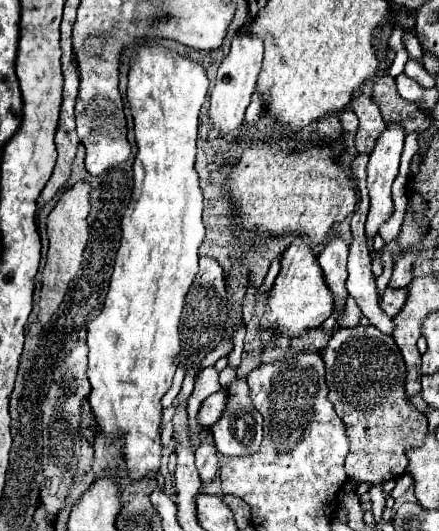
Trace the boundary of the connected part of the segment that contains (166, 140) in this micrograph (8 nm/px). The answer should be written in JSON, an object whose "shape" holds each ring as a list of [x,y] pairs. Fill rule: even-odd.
{"shape":[[[141,47],[131,59],[127,101],[135,121],[137,157],[133,163],[135,187],[131,203],[121,219],[123,239],[117,251],[109,293],[103,311],[87,329],[91,383],[89,405],[95,415],[97,429],[109,437],[123,435],[123,459],[131,479],[139,481],[149,471],[159,471],[161,465],[161,397],[171,389],[175,375],[175,357],[179,353],[179,319],[185,305],[185,295],[197,275],[197,249],[205,237],[201,221],[203,195],[195,171],[195,139],[199,109],[205,103],[209,79],[199,63],[177,55],[165,47]]]}

